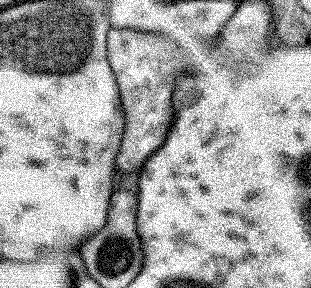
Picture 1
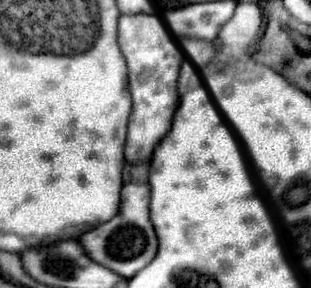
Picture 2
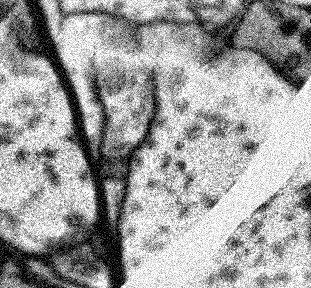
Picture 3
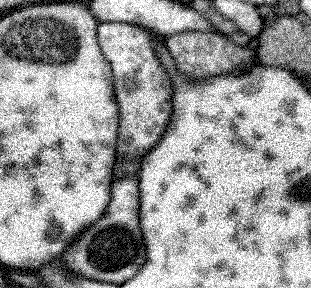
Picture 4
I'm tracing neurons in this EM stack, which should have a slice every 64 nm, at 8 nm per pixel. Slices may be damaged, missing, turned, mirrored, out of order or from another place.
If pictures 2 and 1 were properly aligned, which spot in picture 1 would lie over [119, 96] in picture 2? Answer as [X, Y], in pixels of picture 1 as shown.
[112, 115]

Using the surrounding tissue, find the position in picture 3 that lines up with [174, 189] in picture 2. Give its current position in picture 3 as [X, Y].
[146, 189]

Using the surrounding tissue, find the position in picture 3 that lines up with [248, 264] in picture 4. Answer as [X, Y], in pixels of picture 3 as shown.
[251, 265]

